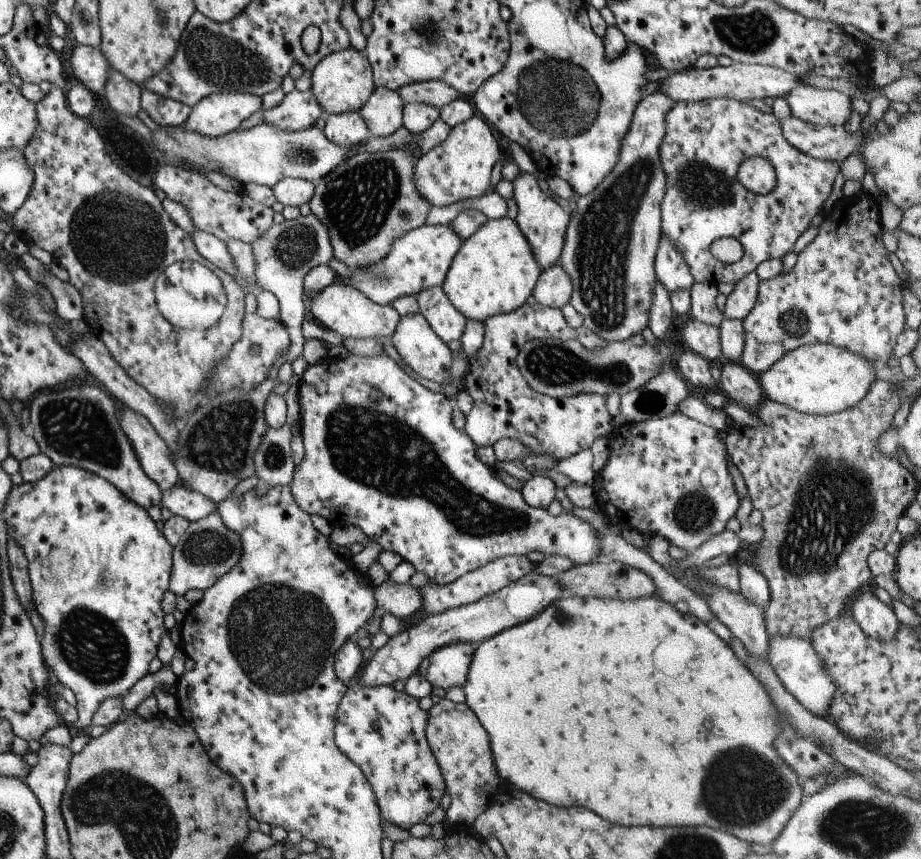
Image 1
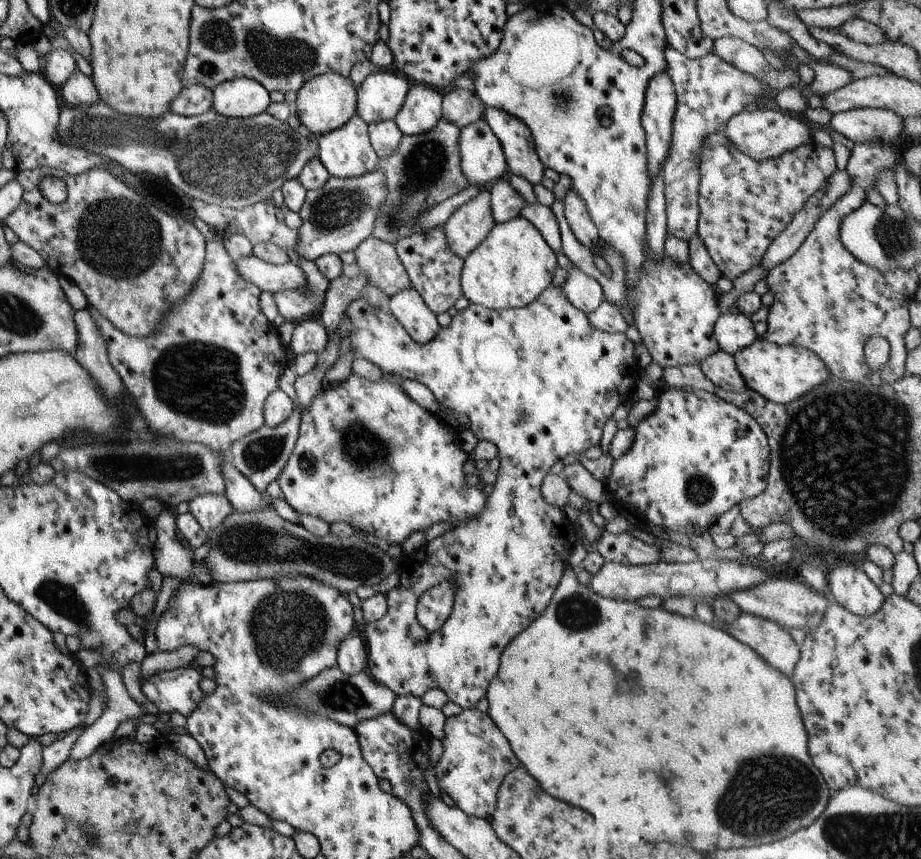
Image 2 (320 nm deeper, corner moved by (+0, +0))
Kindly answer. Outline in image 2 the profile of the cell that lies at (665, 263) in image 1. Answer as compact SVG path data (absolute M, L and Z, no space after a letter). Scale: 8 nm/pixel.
M665 46L665 73L673 84L676 108L669 152L662 166L663 196L665 200L665 230L677 240L688 240L697 229L697 184L699 174L697 158L703 138L722 128L731 116L738 114L749 104L757 103L761 96L775 96L778 90L768 87L751 74L739 72L737 68L708 53L699 59L689 59Z

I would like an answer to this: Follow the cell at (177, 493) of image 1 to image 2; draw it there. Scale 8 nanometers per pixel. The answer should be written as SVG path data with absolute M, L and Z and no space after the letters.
M203 494L198 495L187 502L187 513L203 531L213 530L221 524L225 516L232 512L231 506L224 494Z

